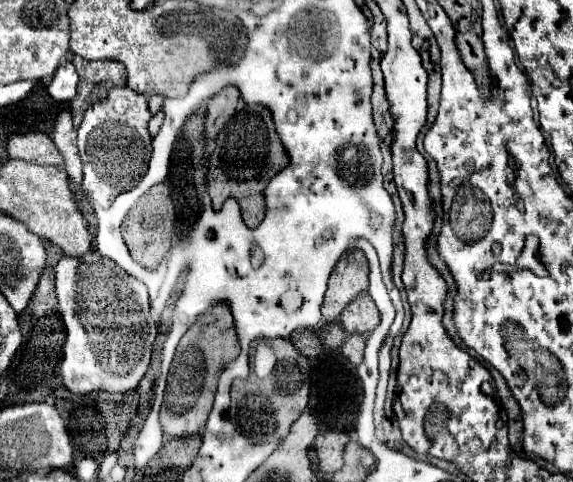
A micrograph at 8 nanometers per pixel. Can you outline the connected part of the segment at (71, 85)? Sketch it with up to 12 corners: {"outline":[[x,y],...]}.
{"outline":[[62,61],[48,83],[56,103],[76,95],[78,73],[70,61]]}

